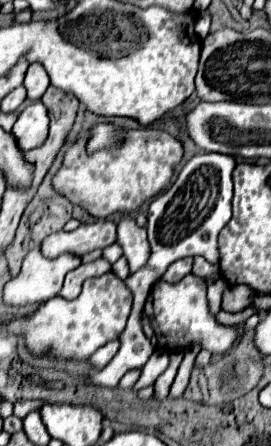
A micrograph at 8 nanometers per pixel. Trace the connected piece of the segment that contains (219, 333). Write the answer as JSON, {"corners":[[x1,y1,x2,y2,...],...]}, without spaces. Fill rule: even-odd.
{"corners":[[188,274,178,284,166,284,164,280,156,282,152,286,148,298,146,298,144,310,150,316,150,322,152,322,156,338,158,338,158,344,164,350,186,348,194,342,200,342,202,348,206,348,214,354,224,354,238,340,236,326,220,326,216,322,216,318,208,312,206,282,198,276,194,276,194,274]]}

